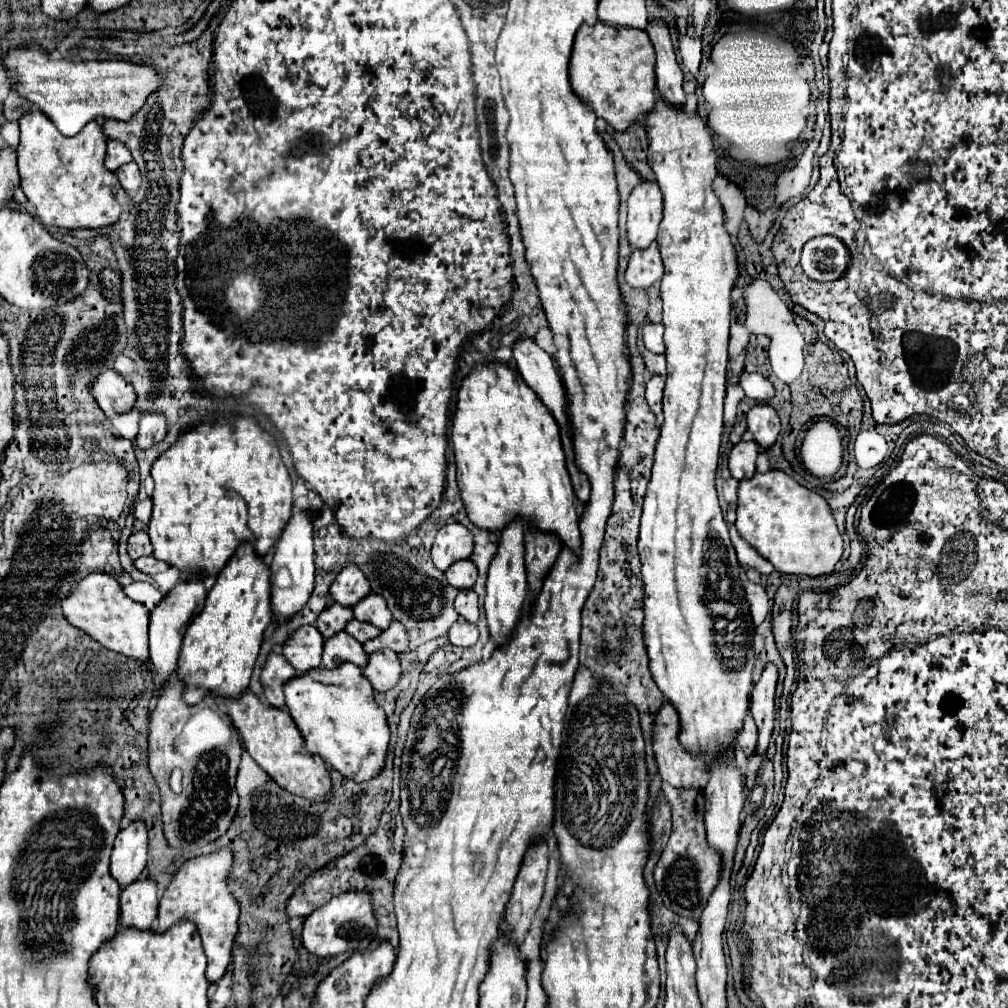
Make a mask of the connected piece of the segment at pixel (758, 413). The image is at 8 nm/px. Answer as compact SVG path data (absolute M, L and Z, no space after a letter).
M758 403L748 411L748 431L752 431L754 441L768 449L774 445L778 433L780 433L780 417L776 409L768 403Z

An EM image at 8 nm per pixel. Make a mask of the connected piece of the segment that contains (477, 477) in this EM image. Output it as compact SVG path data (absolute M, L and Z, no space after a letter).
M520 337L514 343L512 353L520 373L506 363L488 359L486 363L478 363L462 379L458 387L456 411L452 415L452 445L454 445L456 467L458 467L458 487L462 493L462 501L470 521L482 529L500 531L518 515L526 523L532 521L542 531L554 531L564 545L578 551L580 531L578 531L578 515L574 511L574 493L582 503L586 503L590 497L590 483L588 483L588 477L574 467L572 439L566 423L566 393L552 357L538 347L534 337Z

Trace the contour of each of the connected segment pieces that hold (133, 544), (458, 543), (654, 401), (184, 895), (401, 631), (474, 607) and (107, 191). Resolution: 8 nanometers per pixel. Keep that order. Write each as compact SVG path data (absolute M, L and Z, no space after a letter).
M138 531L138 533L130 535L128 553L130 553L132 559L138 559L142 555L150 555L152 553L152 543L150 543L150 537L148 537L146 531Z
M454 523L442 527L432 545L432 561L440 571L446 571L452 563L468 559L474 549L474 535L462 525Z
M654 375L646 383L646 401L652 413L662 413L662 393L664 393L664 377Z
M220 849L208 855L200 855L194 859L184 861L178 871L174 873L170 885L166 887L162 899L160 899L160 909L158 909L158 919L154 929L156 931L166 931L174 921L178 919L190 919L196 923L202 945L208 957L208 969L206 969L206 979L210 983L216 983L232 955L232 945L238 935L238 917L240 917L240 903L238 899L226 889L228 887L228 875L234 865L234 853L230 849Z
M392 621L390 627L384 629L378 637L364 643L366 653L374 653L374 651L386 649L386 647L396 653L408 651L408 633L406 633L404 625L400 625L400 621Z
M462 589L454 601L454 607L466 621L478 621L478 595L474 589Z
M28 111L20 121L18 169L22 191L36 207L44 225L62 229L102 229L114 225L128 209L122 199L118 177L104 167L106 135L96 121L90 121L78 135L60 135L54 123L42 111Z

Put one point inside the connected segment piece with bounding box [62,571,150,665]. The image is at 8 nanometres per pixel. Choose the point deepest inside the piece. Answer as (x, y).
(97, 605)

